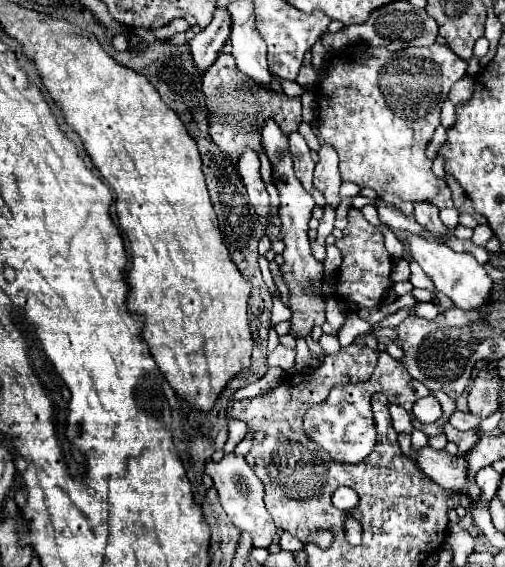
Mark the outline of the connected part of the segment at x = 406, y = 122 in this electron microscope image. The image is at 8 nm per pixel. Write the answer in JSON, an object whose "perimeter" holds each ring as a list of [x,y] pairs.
{"perimeter":[[[439,43],[429,47],[407,47],[401,53],[389,53],[384,47],[355,44],[353,54],[346,53],[342,51],[329,61],[323,72],[325,79],[321,83],[323,97],[319,99],[319,135],[325,143],[335,147],[339,155],[341,179],[359,187],[371,187],[391,205],[399,205],[401,201],[427,201],[439,209],[453,207],[451,189],[443,179],[433,175],[431,159],[425,155],[425,149],[435,129],[441,125],[441,105],[451,85],[465,75],[467,63],[447,45]]]}

